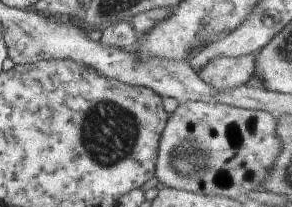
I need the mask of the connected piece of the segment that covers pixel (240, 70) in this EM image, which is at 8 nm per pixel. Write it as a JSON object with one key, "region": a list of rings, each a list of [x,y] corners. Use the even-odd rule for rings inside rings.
{"region":[[[254,54],[229,58],[219,57],[208,60],[197,73],[197,76],[208,86],[213,87],[216,92],[224,92],[241,85],[251,77],[253,73]]]}

